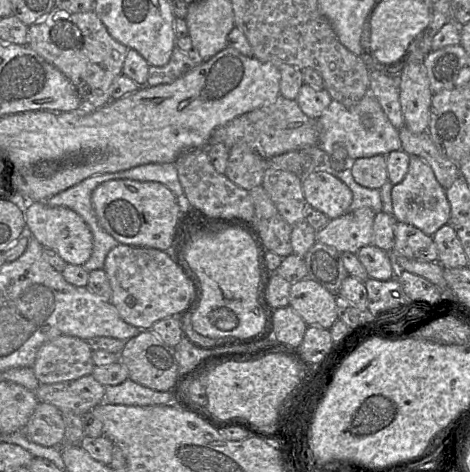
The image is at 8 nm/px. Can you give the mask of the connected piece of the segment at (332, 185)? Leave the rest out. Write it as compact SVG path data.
M326 170L310 171L302 177L302 188L308 206L330 220L346 214L353 200L352 191Z

